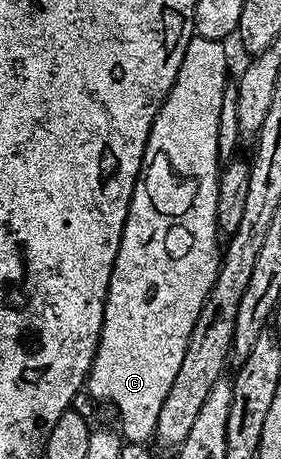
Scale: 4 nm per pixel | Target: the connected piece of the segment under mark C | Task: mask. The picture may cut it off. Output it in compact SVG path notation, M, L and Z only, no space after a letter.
M197 35L191 37L176 83L152 123L128 207L120 251L116 251L116 263L108 283L98 350L84 389L96 400L111 401L118 408L118 417L122 420L121 436L130 443L146 443L153 438L156 419L160 419L160 407L176 379L176 371L180 371L180 362L184 359L200 307L204 307L218 278L220 234L216 223L216 199L220 162L216 135L220 103L228 83L226 47L221 41Z

